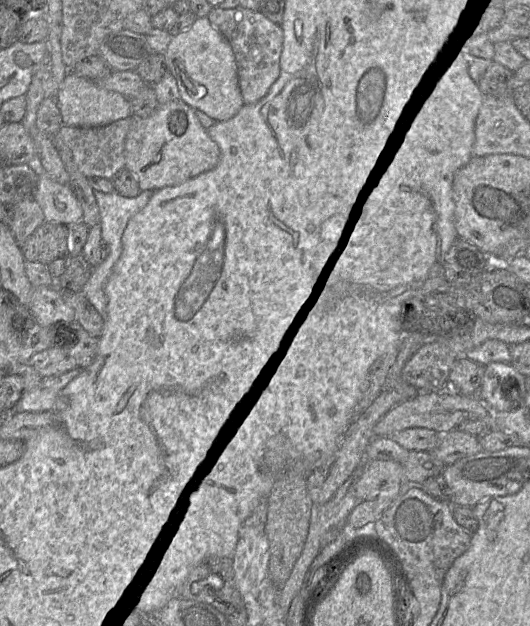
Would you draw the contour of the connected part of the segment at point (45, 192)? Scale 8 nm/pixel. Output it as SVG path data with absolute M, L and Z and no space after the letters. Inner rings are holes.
M42 174L34 200L43 211L45 222L68 226L82 221L83 210L70 185L63 185Z

